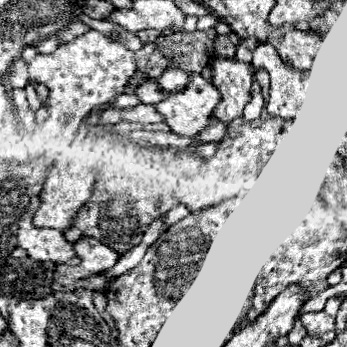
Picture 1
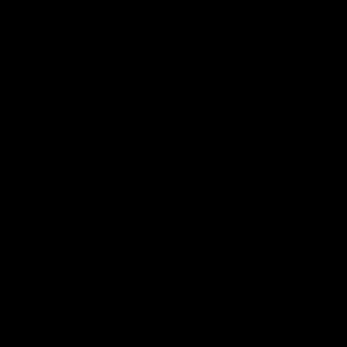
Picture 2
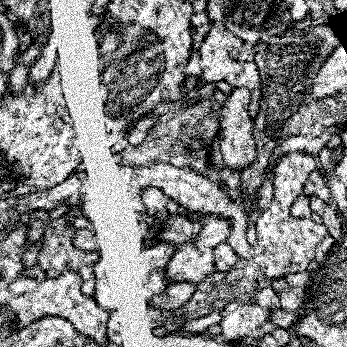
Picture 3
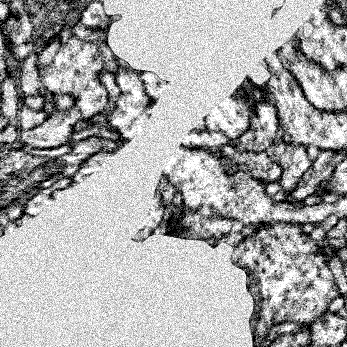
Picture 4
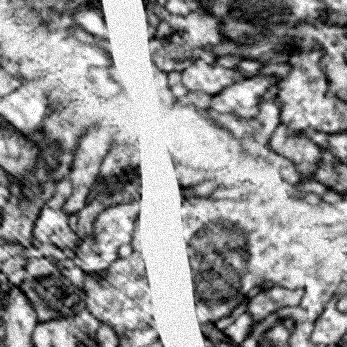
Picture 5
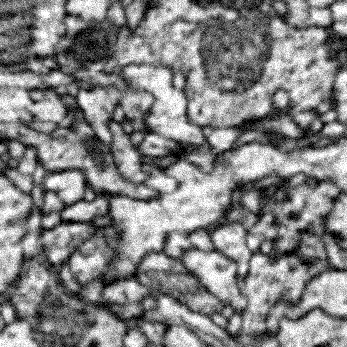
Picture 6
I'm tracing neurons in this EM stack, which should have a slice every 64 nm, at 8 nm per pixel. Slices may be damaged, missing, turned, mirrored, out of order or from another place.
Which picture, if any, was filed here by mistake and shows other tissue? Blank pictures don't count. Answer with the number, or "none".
none

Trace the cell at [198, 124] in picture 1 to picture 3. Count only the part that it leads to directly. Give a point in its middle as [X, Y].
[190, 264]

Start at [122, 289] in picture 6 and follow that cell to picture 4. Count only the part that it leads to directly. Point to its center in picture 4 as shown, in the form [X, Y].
[96, 16]

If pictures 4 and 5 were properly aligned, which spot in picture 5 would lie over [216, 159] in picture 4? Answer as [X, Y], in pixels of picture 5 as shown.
[195, 123]

